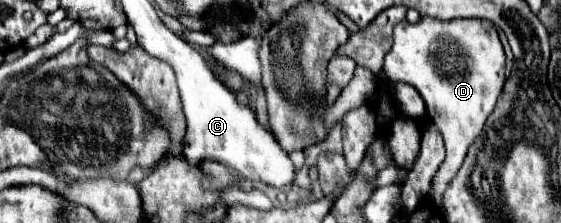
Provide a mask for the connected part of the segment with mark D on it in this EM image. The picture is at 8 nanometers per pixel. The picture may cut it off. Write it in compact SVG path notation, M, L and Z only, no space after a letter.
M421 17L417 23L401 21L393 31L393 47L385 55L383 71L389 75L391 81L403 81L413 85L419 95L425 101L427 115L437 125L439 133L445 139L445 161L441 163L439 171L435 173L431 181L431 189L427 193L427 201L433 207L441 205L441 197L445 189L449 187L449 181L457 175L457 169L461 167L461 161L465 159L465 153L469 145L479 137L487 117L493 113L495 103L501 95L503 83L505 83L505 53L503 45L499 41L499 35L491 21L481 19L453 19L453 21L437 21L435 17Z

